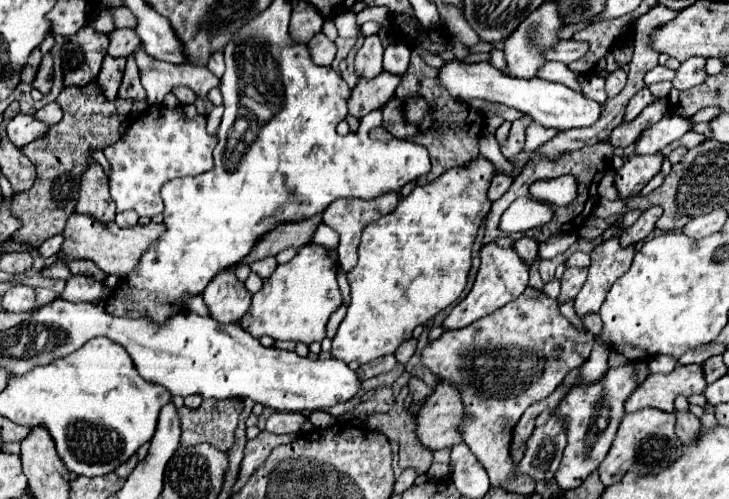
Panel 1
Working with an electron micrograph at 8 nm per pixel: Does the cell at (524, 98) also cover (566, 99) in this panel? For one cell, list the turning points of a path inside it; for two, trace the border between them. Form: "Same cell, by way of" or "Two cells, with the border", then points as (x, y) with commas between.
Same cell, by way of (547, 92)

